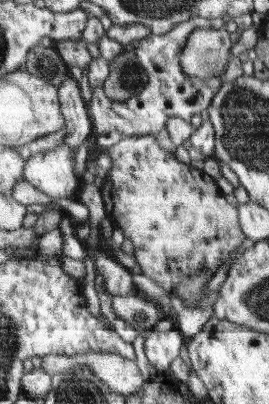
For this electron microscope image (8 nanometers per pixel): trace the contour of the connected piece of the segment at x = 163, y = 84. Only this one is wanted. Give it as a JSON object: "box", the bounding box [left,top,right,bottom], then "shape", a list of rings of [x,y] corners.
{"box":[89,18,225,149],"shape":[[[189,18],[182,24],[176,24],[176,28],[172,28],[172,32],[160,34],[153,31],[148,38],[134,42],[134,50],[123,51],[123,56],[127,60],[138,63],[142,72],[149,76],[148,86],[125,101],[112,100],[104,93],[102,86],[92,92],[89,109],[92,119],[94,119],[93,130],[97,134],[95,142],[108,149],[130,136],[157,134],[166,128],[166,123],[172,118],[182,118],[190,122],[192,116],[196,116],[204,110],[208,111],[213,98],[223,85],[222,78],[217,76],[202,80],[195,76],[188,76],[182,70],[179,54],[191,32],[197,28],[212,27],[217,30],[224,26],[224,22],[225,20],[221,18]]]}

